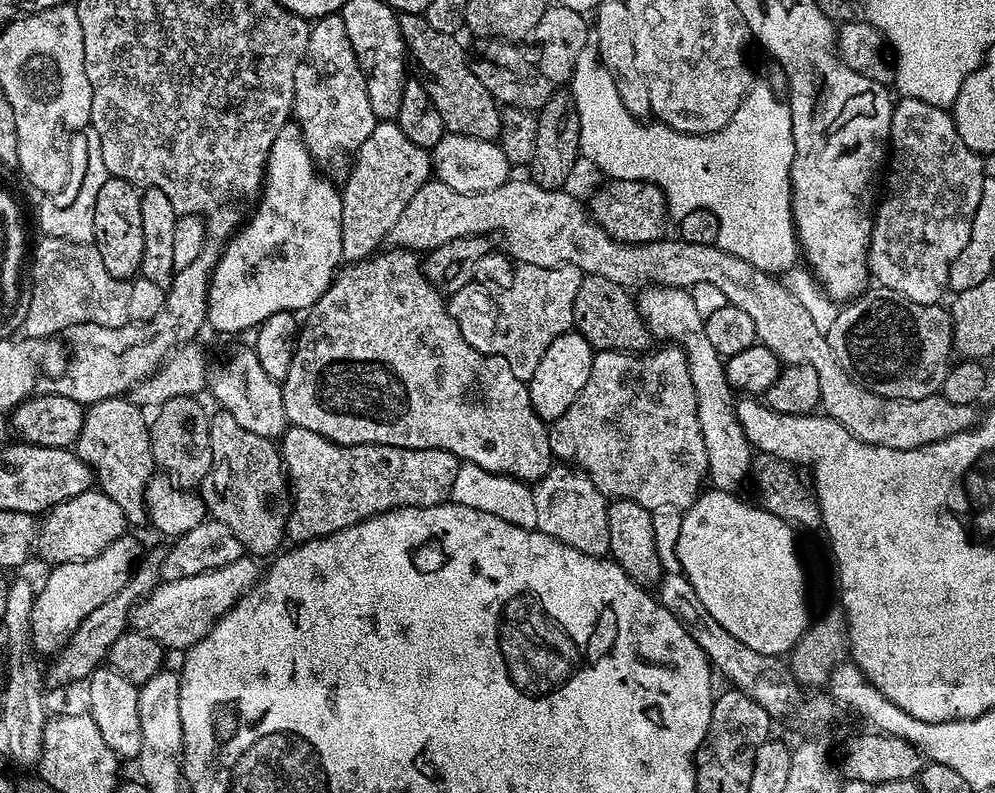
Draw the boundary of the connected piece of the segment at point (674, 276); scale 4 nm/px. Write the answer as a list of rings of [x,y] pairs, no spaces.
[[[432,178],[406,202],[406,210],[402,210],[398,222],[394,222],[387,243],[393,248],[427,254],[451,240],[467,236],[491,237],[492,232],[504,239],[507,255],[520,264],[547,268],[563,264],[578,266],[580,272],[610,278],[610,282],[618,282],[626,289],[631,289],[632,284],[653,284],[691,290],[696,283],[713,283],[722,290],[727,303],[738,306],[738,310],[753,319],[757,341],[774,350],[781,362],[814,366],[818,374],[820,408],[867,444],[910,450],[950,438],[955,432],[964,432],[977,423],[978,412],[976,416],[977,409],[973,405],[955,404],[942,394],[921,400],[891,400],[857,382],[853,373],[840,365],[837,349],[830,346],[827,335],[814,326],[805,307],[773,273],[750,266],[750,262],[715,244],[698,246],[679,238],[652,240],[649,244],[623,244],[612,240],[592,219],[585,205],[579,204],[568,190],[543,188],[528,178],[509,178],[504,185],[485,193],[462,193]]]

